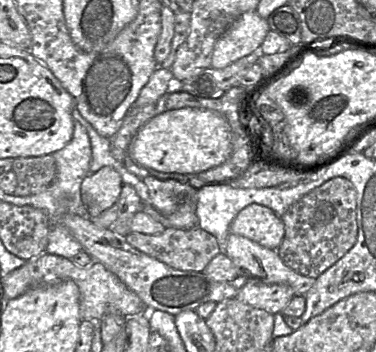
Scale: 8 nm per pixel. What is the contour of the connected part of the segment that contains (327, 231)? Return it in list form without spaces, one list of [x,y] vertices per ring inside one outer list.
[[[335,177],[293,203],[281,216],[285,235],[277,253],[295,272],[318,278],[342,258],[356,243],[358,236],[357,194],[353,183]]]

